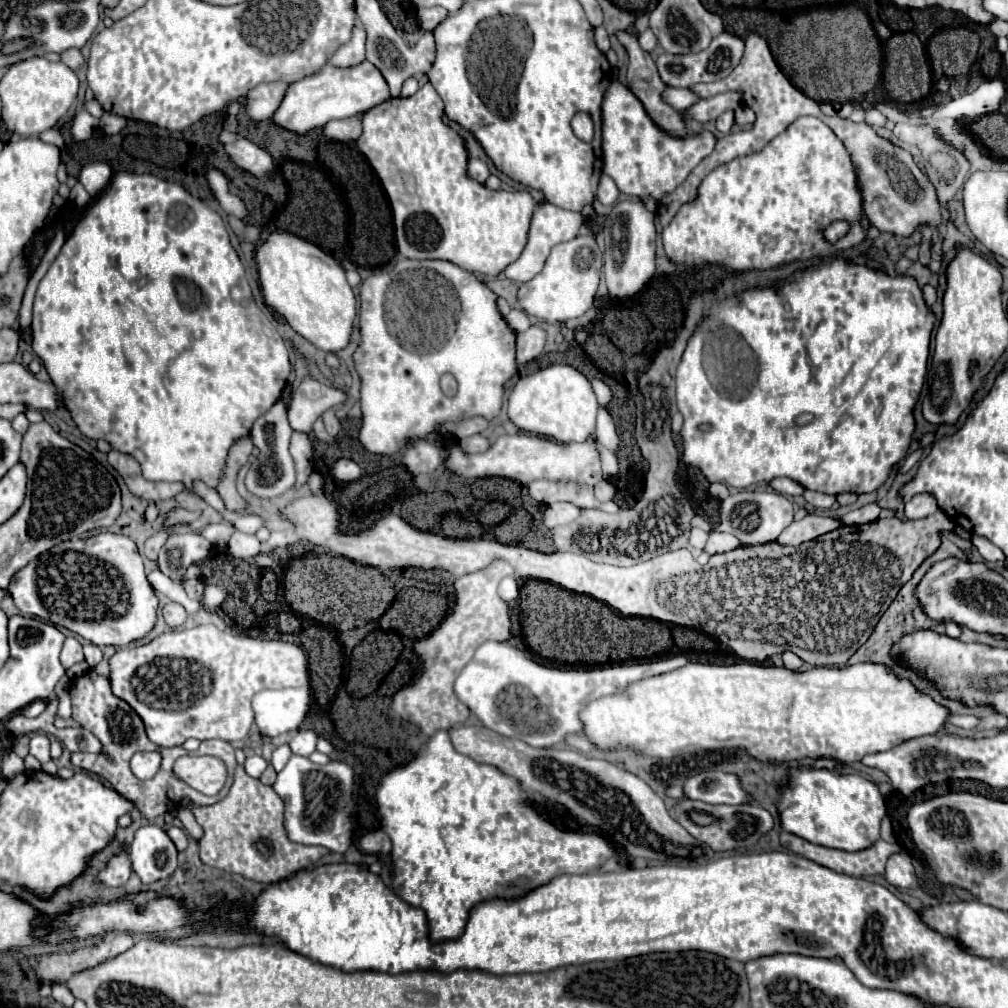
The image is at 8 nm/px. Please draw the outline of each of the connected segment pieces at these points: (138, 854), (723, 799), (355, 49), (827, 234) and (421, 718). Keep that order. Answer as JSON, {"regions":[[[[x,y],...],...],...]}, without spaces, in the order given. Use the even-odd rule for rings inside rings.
{"regions":[[[[146,825],[134,835],[130,861],[138,879],[148,885],[174,873],[176,847],[164,829],[156,825]]],[[[702,771],[690,777],[684,783],[684,795],[712,805],[740,805],[748,799],[748,793],[742,789],[740,781],[722,771]]],[[[354,27],[352,29],[352,37],[348,43],[340,45],[334,55],[330,57],[330,63],[334,67],[352,67],[362,63],[364,57],[364,43],[366,43],[366,33],[362,31],[362,27]]],[[[834,221],[834,223],[830,223],[822,233],[824,233],[824,239],[826,239],[828,243],[836,243],[836,241],[842,239],[848,231],[850,231],[850,223],[848,223],[848,221]]],[[[492,563],[454,581],[454,589],[458,593],[456,607],[430,637],[416,641],[414,651],[422,659],[422,671],[412,685],[402,687],[392,697],[392,705],[388,709],[392,717],[416,723],[426,735],[434,735],[440,729],[458,727],[468,719],[470,709],[452,691],[458,671],[462,671],[462,667],[470,661],[470,655],[474,655],[476,647],[484,641],[508,641],[512,637],[508,605],[496,593],[496,583],[500,583],[502,577],[504,569],[498,563]]]]}

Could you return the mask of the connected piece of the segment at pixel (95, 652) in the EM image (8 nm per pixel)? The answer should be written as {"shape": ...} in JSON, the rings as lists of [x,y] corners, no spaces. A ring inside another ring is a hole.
{"shape":[[[84,643],[84,657],[90,667],[96,667],[102,661],[102,651],[94,643]]]}

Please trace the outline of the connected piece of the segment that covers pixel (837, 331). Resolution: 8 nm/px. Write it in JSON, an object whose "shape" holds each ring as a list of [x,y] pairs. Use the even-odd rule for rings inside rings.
{"shape":[[[844,257],[822,261],[806,271],[796,271],[792,277],[776,281],[776,285],[746,289],[746,291],[734,293],[730,297],[712,301],[708,311],[704,313],[702,321],[696,325],[696,329],[686,345],[686,351],[676,367],[676,403],[678,403],[678,411],[684,417],[684,425],[680,431],[680,439],[682,439],[682,447],[684,447],[684,453],[682,453],[684,461],[688,465],[698,467],[710,483],[720,481],[720,483],[728,483],[736,489],[750,487],[754,483],[770,483],[774,477],[790,477],[806,489],[828,493],[828,495],[840,495],[840,493],[848,493],[848,491],[860,495],[860,493],[876,491],[886,481],[888,473],[892,471],[890,467],[894,467],[908,451],[908,443],[914,433],[912,409],[914,409],[914,403],[918,401],[918,395],[922,391],[922,383],[926,377],[932,329],[934,329],[934,315],[926,307],[926,303],[922,299],[922,291],[912,277],[890,277],[887,273],[870,269],[866,265],[848,263]],[[706,327],[718,327],[718,331],[714,331],[714,335],[710,335],[710,343],[706,343],[706,351],[704,351]],[[750,349],[754,351],[756,361],[758,361],[756,383],[754,383],[754,355],[750,355]],[[800,415],[808,415],[810,421],[798,423]],[[702,425],[708,425],[708,429],[702,431],[700,429]]]}

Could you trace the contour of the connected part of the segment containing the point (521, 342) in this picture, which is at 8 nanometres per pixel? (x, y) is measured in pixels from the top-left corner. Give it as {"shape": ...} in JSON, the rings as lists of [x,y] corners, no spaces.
{"shape":[[[532,325],[528,331],[516,337],[516,361],[528,363],[536,359],[536,355],[542,353],[544,343],[546,343],[546,331],[538,325]]]}

